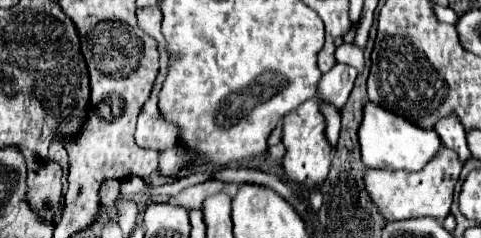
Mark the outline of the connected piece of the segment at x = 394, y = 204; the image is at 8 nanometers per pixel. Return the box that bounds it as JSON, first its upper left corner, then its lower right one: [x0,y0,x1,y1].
[365,149,463,221]

